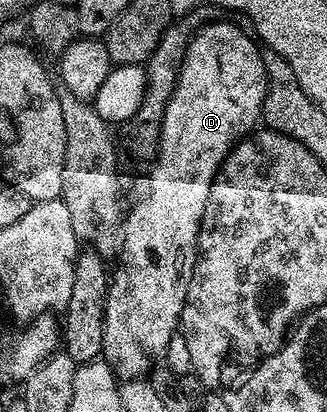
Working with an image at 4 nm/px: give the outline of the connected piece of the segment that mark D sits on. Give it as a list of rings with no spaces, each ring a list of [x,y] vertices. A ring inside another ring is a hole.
[[[209,21],[207,24],[201,26],[193,34],[192,41],[188,44],[188,51],[184,53],[184,61],[176,79],[176,87],[164,109],[164,119],[162,120],[162,128],[160,129],[160,148],[156,151],[154,161],[149,165],[153,166],[149,168],[148,174],[142,175],[136,182],[136,203],[129,210],[127,207],[126,213],[122,218],[122,237],[118,251],[118,263],[120,262],[120,267],[117,270],[113,269],[110,274],[108,299],[105,302],[104,335],[102,336],[102,344],[104,345],[103,361],[108,363],[108,367],[111,368],[112,373],[120,380],[143,379],[153,369],[154,362],[152,362],[152,358],[157,358],[157,360],[163,359],[168,341],[171,340],[173,334],[177,333],[180,324],[180,313],[188,295],[190,276],[196,263],[196,247],[200,236],[200,220],[204,216],[206,200],[210,196],[212,182],[216,179],[216,174],[220,171],[220,166],[224,162],[226,155],[228,155],[230,147],[237,140],[257,129],[264,112],[264,98],[268,94],[268,73],[264,67],[264,55],[261,47],[258,45],[257,39],[249,31],[248,35],[246,31],[239,30],[232,22],[211,22]]]

